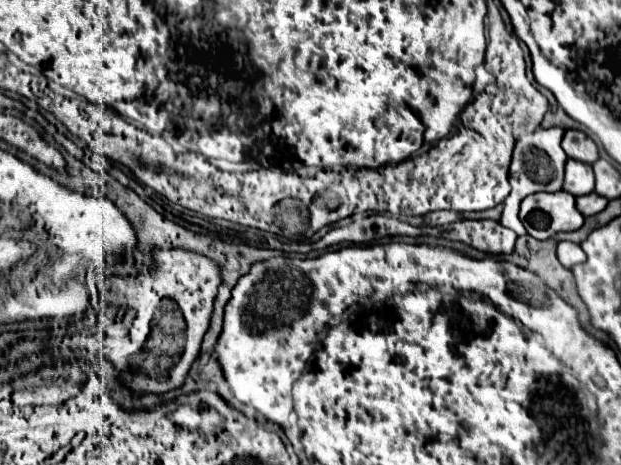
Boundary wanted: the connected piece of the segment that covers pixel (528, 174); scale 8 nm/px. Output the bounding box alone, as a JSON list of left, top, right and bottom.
[499,127,567,235]

